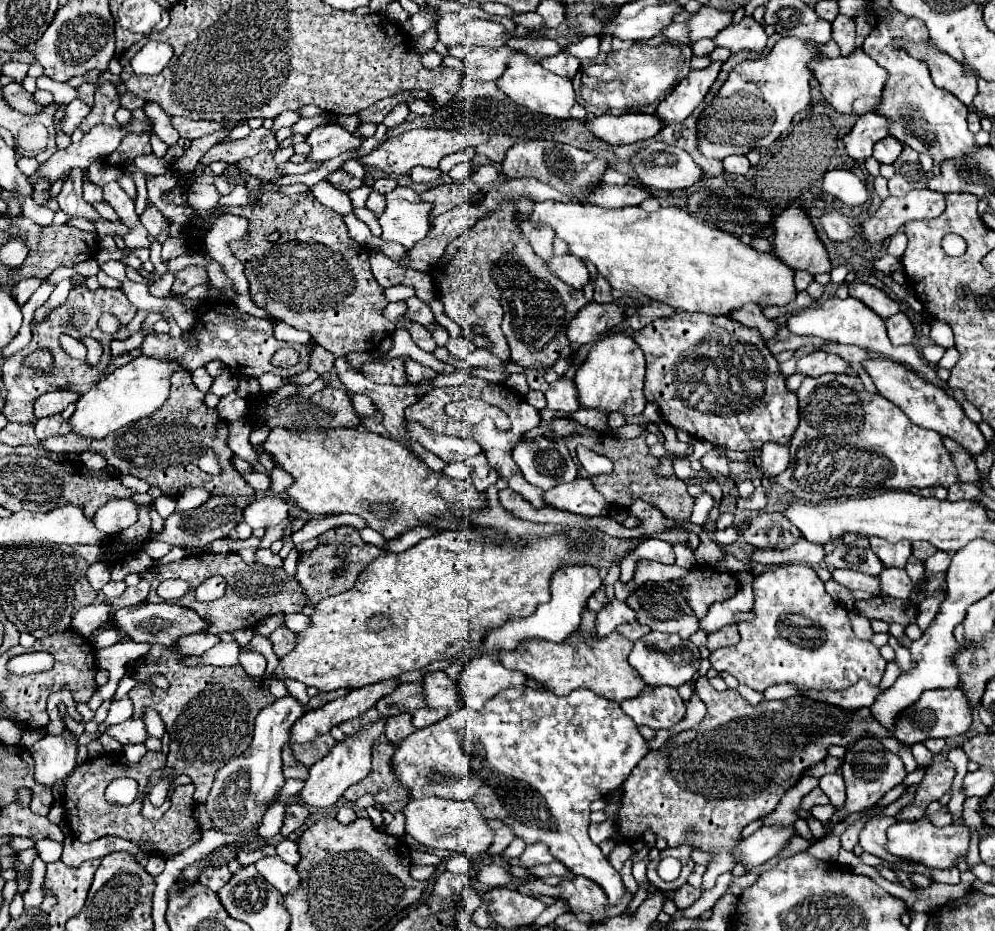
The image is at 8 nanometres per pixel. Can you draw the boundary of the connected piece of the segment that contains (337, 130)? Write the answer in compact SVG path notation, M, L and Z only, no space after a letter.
M325 124L307 134L307 142L311 144L309 160L331 160L347 150L359 148L361 138L347 132L339 124Z

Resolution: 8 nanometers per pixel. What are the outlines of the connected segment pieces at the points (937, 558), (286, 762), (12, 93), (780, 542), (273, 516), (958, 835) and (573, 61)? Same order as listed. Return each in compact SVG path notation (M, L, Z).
M937 552L933 554L927 562L925 562L925 570L929 572L945 572L949 568L949 562L951 562L951 556L947 552Z
M283 746L283 776L285 778L307 778L309 774L309 768L307 766L301 766L301 762L297 762L293 758L293 752L291 752L291 746Z
M11 82L11 84L3 86L1 92L3 92L5 102L7 102L13 110L17 110L17 112L37 114L37 112L43 110L43 106L37 106L37 104L33 102L33 94L29 94L29 92L27 92L21 84L17 84L17 82Z
M779 512L759 514L751 520L749 528L741 532L741 538L755 548L775 548L785 550L793 542L801 540L801 532Z
M261 496L245 508L243 520L251 528L269 528L281 524L289 516L287 510L289 504L281 496Z
M927 818L915 820L915 822L895 822L887 832L887 846L889 854L899 856L903 860L919 862L929 868L951 868L955 866L955 860L963 856L969 848L969 830L967 826L955 826L949 824L945 828L933 826Z
M559 52L555 56L543 58L541 66L545 66L547 70L551 70L557 76L565 76L565 78L573 78L577 74L577 70L581 68L581 58L569 54L569 52Z

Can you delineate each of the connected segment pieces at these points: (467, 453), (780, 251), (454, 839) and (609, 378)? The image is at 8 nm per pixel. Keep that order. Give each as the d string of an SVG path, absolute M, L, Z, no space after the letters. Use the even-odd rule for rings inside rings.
M407 422L409 436L421 442L429 452L437 454L445 462L461 462L481 452L481 446L473 438L453 438L453 436L439 436L431 430L423 428L417 422Z
M799 206L783 210L775 224L775 256L793 270L805 270L809 274L831 272L829 256L819 242L815 228L807 220Z
M429 796L429 798L421 798L421 800L415 800L415 798L411 798L405 806L403 806L403 814L405 814L405 832L409 834L409 836L413 836L419 844L423 844L423 846L429 846L432 849L445 849L451 850L451 852L465 852L469 858L477 858L479 854L483 854L483 852L487 852L487 848L489 848L489 844L493 842L493 832L491 832L491 828L487 826L487 820L481 816L481 812L477 810L477 806L475 806L475 810L473 810L473 802L469 802L469 800L465 800L465 802L455 802L455 800L445 800L445 798L437 798L437 796Z
M611 334L601 338L589 352L589 358L575 374L579 406L583 410L599 410L605 414L621 412L623 416L637 416L643 412L647 400L643 396L645 356L637 342L627 334Z

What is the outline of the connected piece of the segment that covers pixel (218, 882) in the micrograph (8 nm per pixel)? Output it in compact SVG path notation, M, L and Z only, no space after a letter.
M205 866L205 870L201 870L201 878L199 882L203 886L207 886L213 892L219 892L221 886L231 878L231 872L227 866Z

